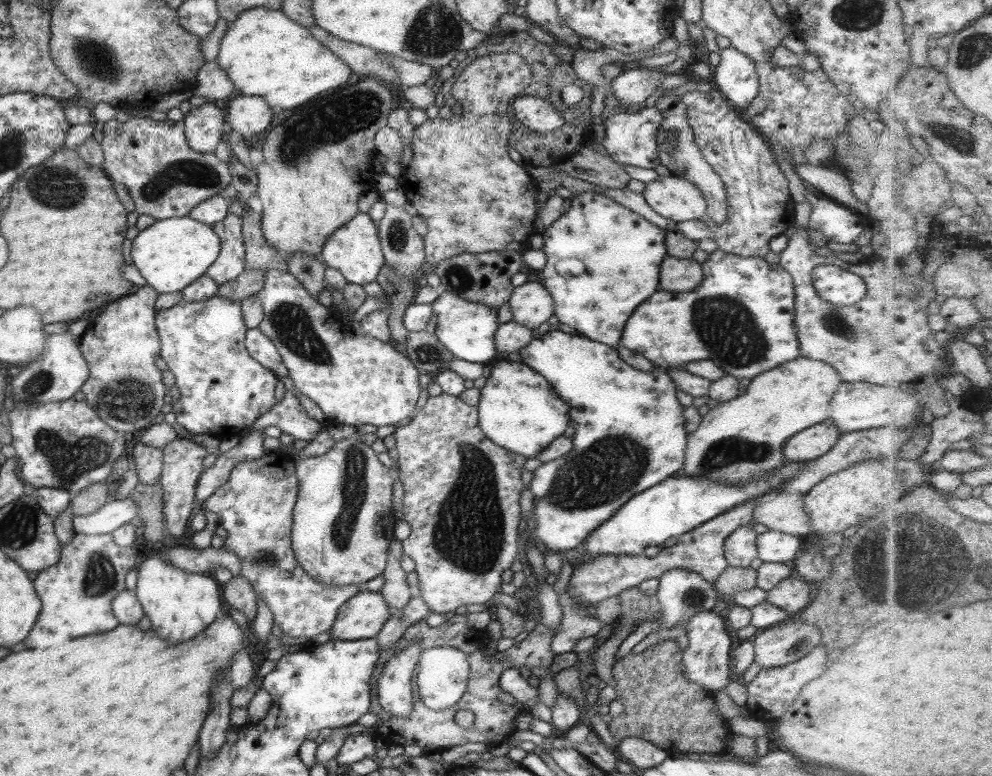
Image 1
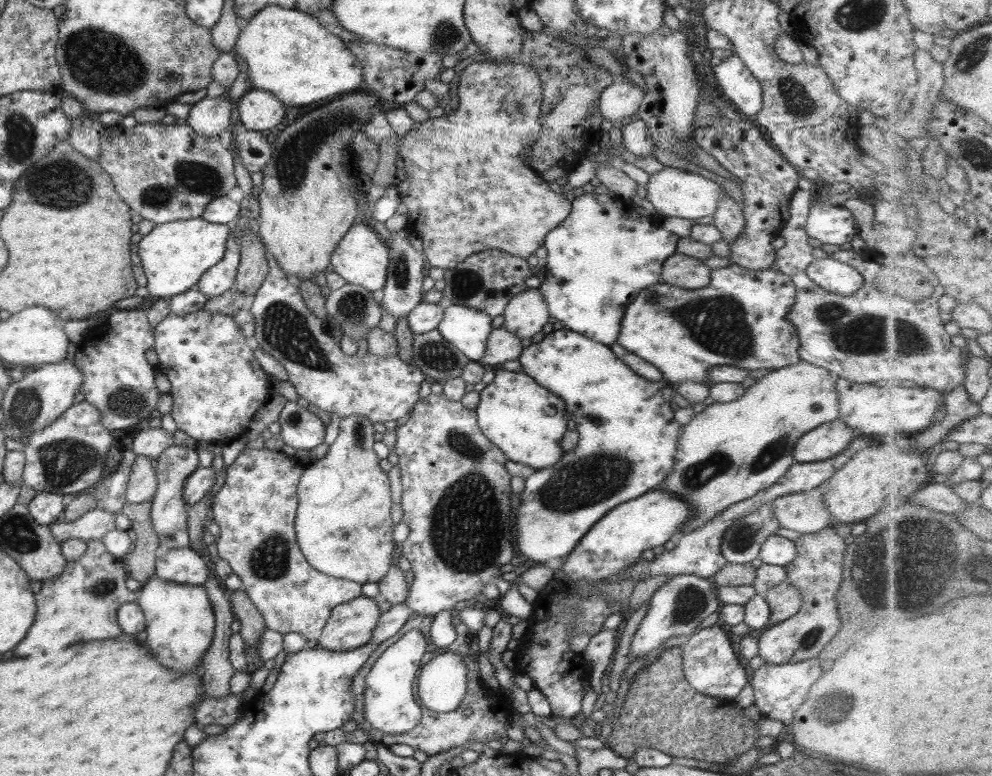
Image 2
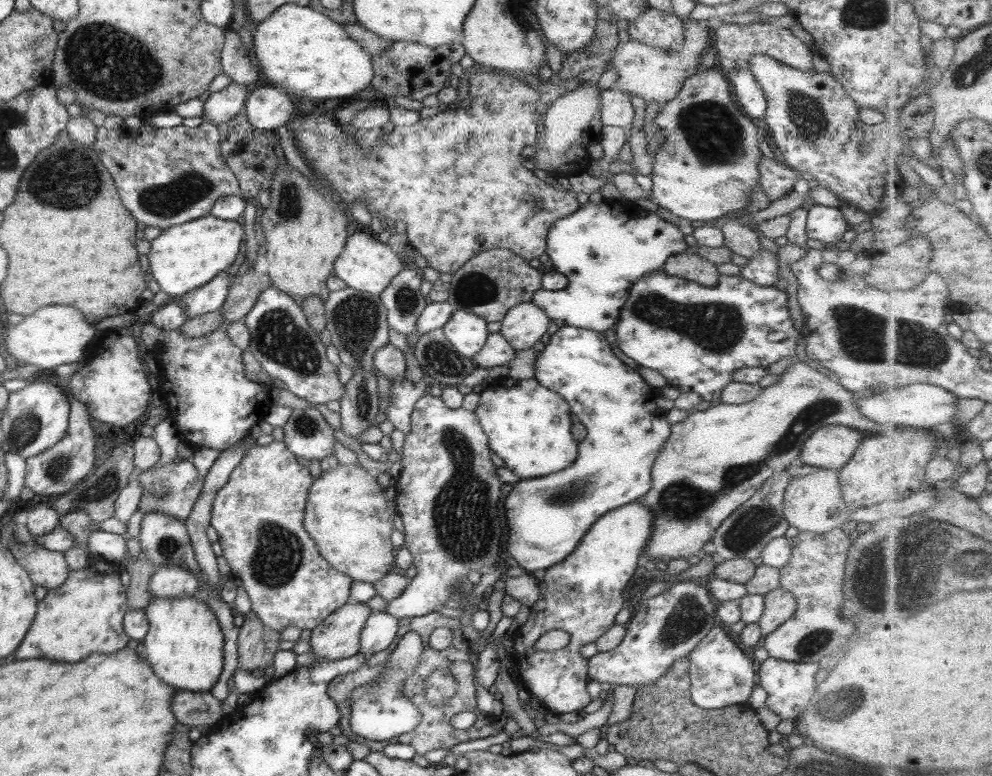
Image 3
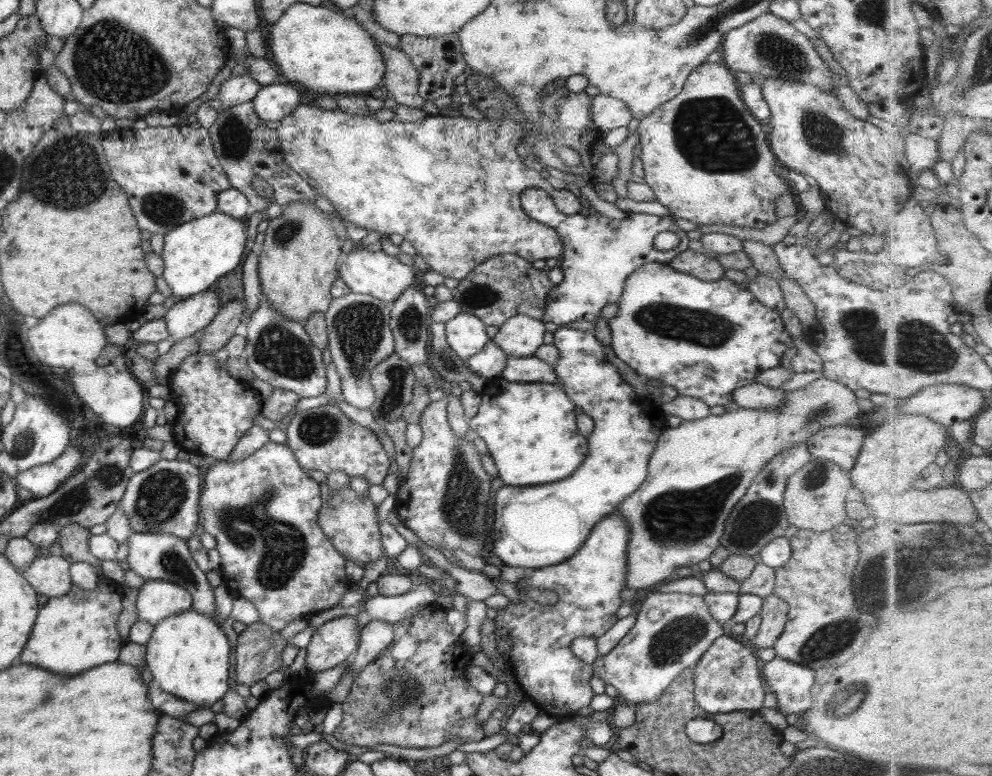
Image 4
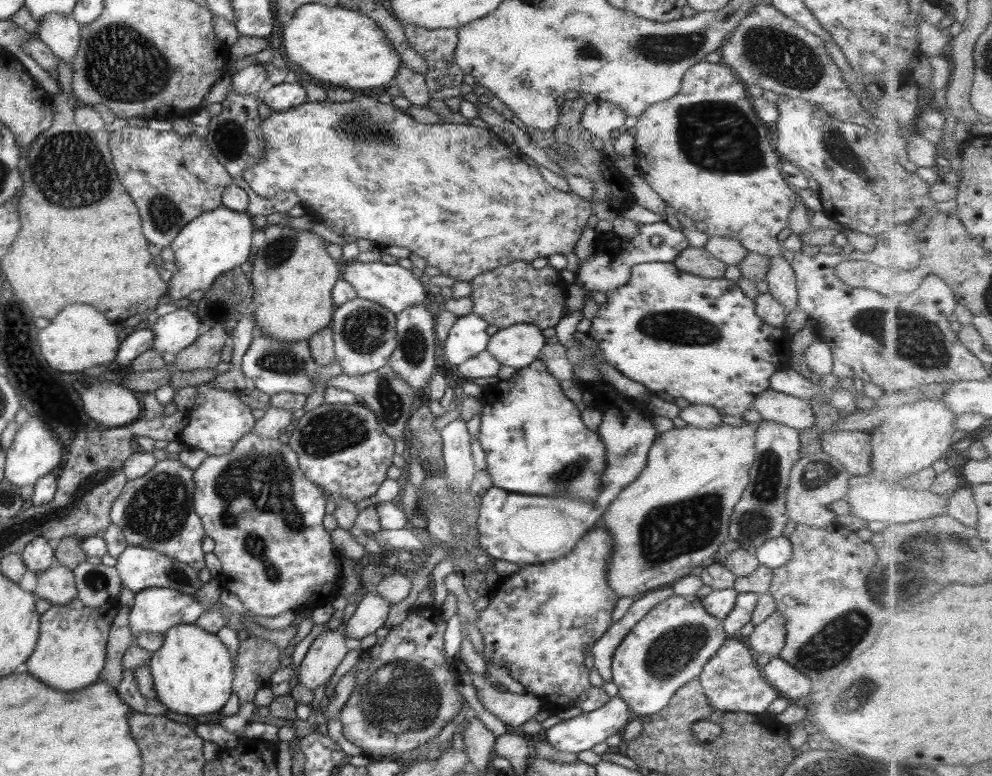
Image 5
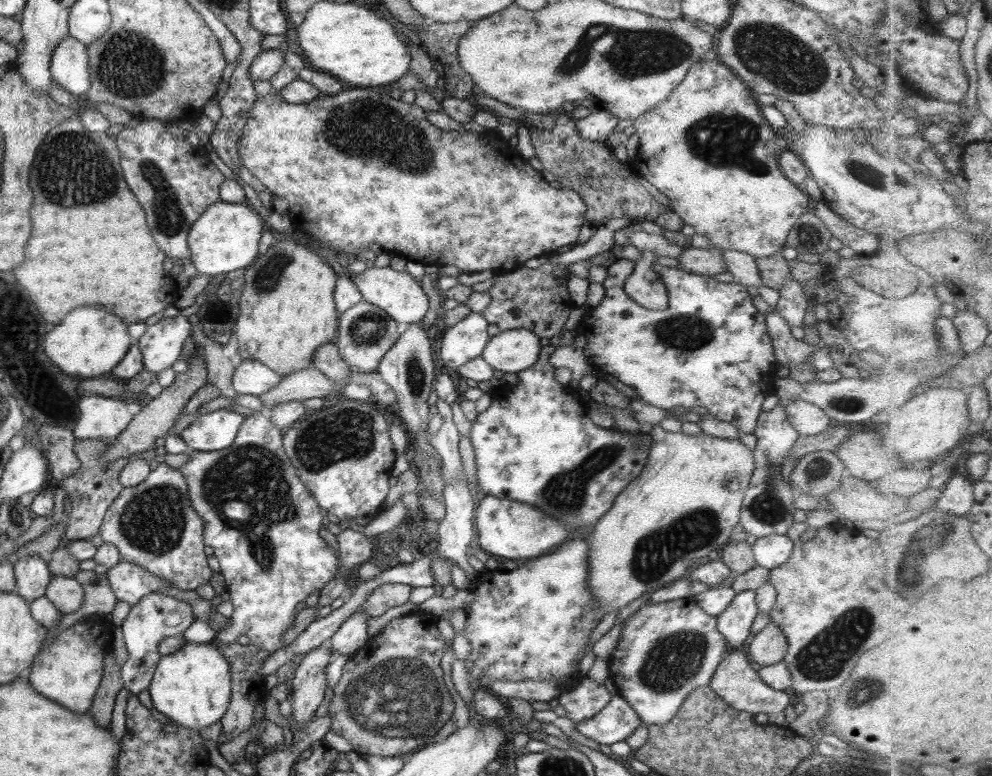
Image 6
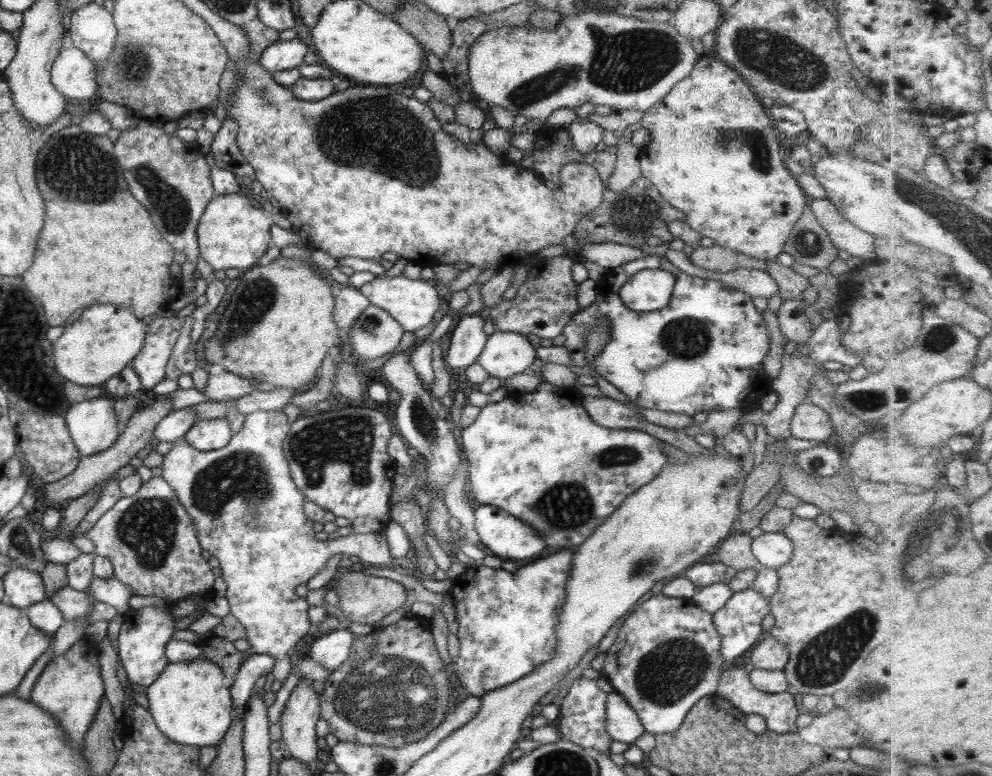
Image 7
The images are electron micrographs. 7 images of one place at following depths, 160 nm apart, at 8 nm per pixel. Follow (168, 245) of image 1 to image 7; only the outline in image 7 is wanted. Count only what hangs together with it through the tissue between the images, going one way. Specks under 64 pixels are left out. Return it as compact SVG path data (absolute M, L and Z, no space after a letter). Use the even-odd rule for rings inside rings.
M243 191L213 196L197 221L196 241L200 258L213 270L235 268L242 273L250 269L270 246L269 227L273 223L279 224L277 218L281 218L283 224L283 212L282 216L265 214L256 202L244 196Z

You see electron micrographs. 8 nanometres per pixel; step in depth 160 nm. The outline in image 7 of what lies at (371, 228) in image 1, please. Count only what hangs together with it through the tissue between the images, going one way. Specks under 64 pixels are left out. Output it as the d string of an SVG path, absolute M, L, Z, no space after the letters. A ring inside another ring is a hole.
M402 274L394 277L375 276L370 282L359 286L358 291L367 298L370 305L390 314L405 332L413 332L429 324L435 311L443 304L432 282L420 278L409 279Z

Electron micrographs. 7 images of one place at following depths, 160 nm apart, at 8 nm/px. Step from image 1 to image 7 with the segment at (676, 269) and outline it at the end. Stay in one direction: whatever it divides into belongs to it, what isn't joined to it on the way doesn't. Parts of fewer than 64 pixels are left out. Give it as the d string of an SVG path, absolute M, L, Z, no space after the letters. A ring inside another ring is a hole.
M715 244L709 248L697 247L690 252L688 258L693 266L711 270L711 272L726 273L741 267L764 271L764 260L749 258L744 254Z

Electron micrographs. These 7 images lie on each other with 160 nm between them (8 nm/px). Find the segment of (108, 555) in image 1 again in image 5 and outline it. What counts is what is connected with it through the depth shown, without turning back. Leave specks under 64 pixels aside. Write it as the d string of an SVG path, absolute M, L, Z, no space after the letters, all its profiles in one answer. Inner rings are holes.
M77 597L64 605L50 605L40 614L37 642L24 662L27 672L61 692L79 690L99 680L108 632L120 607L117 598L107 599L97 608L85 606Z

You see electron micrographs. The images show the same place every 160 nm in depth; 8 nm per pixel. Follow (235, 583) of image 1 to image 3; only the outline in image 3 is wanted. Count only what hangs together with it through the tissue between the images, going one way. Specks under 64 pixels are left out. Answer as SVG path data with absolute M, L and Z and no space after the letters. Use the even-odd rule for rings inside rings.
M253 611L246 612L238 628L238 674L248 675L255 668L263 670L271 664L279 639L279 632L265 626Z

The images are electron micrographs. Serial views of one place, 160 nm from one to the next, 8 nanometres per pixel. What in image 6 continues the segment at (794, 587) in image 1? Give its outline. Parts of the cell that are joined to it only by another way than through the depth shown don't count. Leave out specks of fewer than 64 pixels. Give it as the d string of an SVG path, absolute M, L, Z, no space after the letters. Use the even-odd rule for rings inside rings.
M769 621L765 627L754 634L745 652L750 661L764 667L781 661L786 650L784 632L773 621Z

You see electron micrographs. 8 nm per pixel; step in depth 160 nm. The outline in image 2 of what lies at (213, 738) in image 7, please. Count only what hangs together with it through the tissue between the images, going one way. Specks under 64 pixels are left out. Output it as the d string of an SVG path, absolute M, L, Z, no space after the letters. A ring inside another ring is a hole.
M151 575L135 600L144 616L145 644L155 659L170 671L188 673L200 666L200 658L211 642L214 612L203 585L177 584Z

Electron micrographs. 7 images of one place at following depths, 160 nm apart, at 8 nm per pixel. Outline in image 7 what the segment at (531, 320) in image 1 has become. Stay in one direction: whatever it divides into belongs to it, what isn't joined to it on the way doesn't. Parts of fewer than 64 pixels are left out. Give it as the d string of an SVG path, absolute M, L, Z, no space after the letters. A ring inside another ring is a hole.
M495 330L488 336L476 362L484 367L488 376L502 382L513 374L530 371L535 359L536 352L526 335Z

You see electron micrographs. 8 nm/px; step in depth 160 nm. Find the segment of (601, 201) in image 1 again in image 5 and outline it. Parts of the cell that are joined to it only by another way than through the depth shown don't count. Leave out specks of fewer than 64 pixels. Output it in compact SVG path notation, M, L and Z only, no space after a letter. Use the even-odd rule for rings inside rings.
M658 221L650 224L637 224L632 235L615 235L613 232L600 236L595 249L587 259L578 262L577 270L574 272L575 280L566 284L566 297L562 314L570 314L583 308L583 300L593 296L593 292L606 294L607 291L619 288L629 280L630 268L634 264L644 262L672 263L675 257L688 246L687 239L682 231L672 227L669 222ZM651 236L661 236L661 246L651 246Z

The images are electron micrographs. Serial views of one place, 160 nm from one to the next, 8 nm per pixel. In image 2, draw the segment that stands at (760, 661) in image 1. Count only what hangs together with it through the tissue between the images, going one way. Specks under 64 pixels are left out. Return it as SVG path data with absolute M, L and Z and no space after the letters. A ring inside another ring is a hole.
M832 526L823 527L811 534L800 534L793 544L796 555L793 560L784 567L786 581L792 584L802 598L801 608L787 620L764 628L759 634L757 654L767 664L794 663L800 660L817 657L820 650L829 642L829 639L840 629L840 620L837 616L838 606L834 599L835 591L839 588L842 577L842 556L846 548L847 540L843 540Z

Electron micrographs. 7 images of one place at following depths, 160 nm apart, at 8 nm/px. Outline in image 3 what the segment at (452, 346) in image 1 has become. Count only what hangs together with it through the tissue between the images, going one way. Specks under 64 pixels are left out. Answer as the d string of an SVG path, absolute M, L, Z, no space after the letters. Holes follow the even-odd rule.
M454 309L441 329L454 350L471 359L486 341L488 332L485 324L485 320L472 312Z

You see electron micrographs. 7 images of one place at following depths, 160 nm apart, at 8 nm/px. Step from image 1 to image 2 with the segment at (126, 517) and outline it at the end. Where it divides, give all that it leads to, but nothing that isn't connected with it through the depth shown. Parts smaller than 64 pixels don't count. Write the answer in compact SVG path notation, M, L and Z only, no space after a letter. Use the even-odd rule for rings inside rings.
M95 507L89 510L84 515L81 515L77 520L65 521L57 520L48 527L50 528L51 536L60 544L66 538L76 538L87 542L88 540L100 540L103 535L115 529L115 516L119 512L110 513L102 511Z

